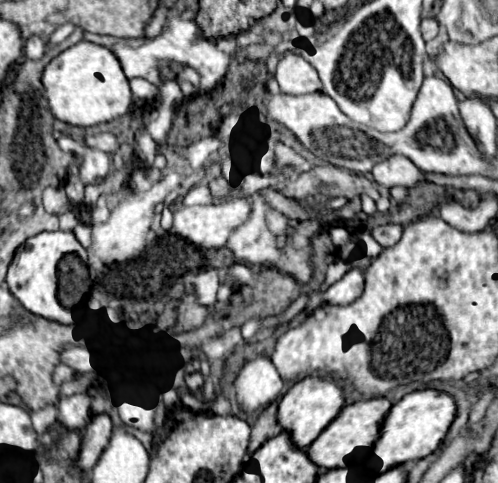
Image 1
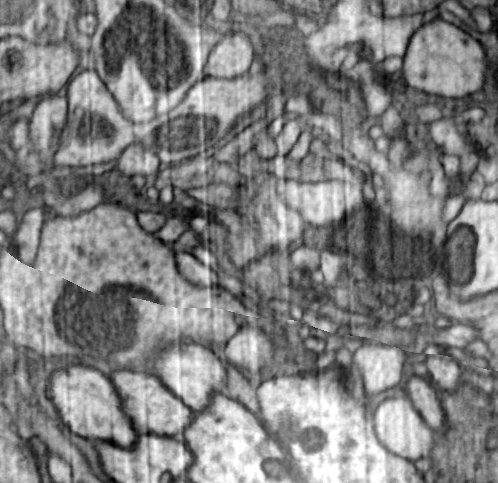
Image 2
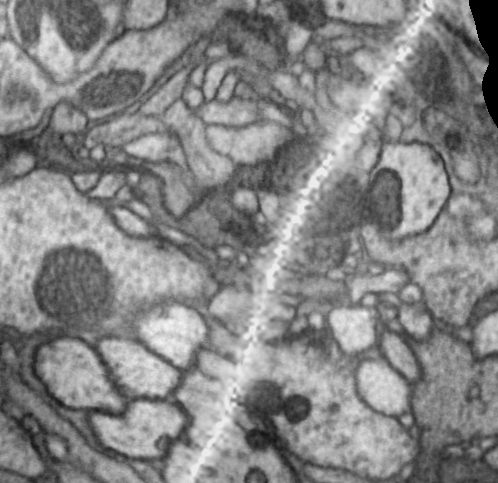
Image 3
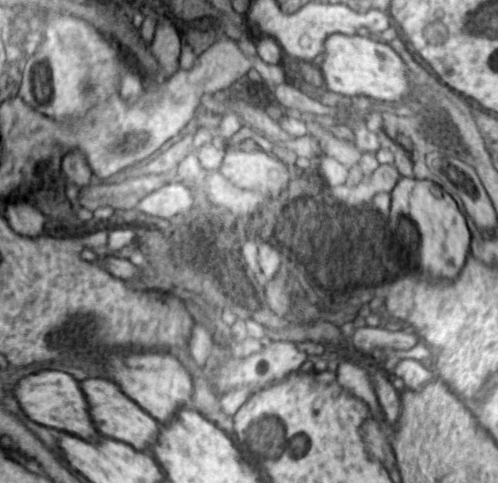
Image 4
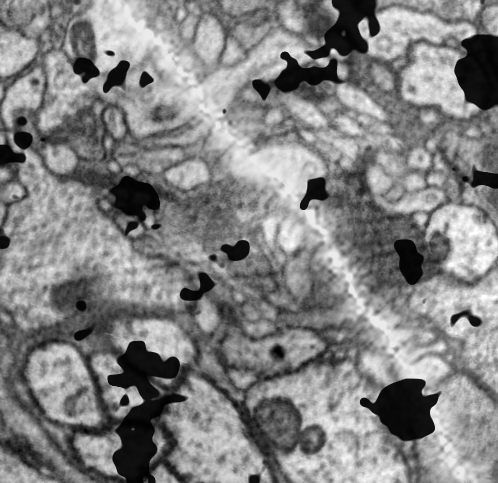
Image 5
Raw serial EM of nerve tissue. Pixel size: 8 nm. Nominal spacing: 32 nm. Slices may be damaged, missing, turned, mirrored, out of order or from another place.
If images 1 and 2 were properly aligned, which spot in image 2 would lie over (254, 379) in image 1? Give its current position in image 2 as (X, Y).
(253, 345)

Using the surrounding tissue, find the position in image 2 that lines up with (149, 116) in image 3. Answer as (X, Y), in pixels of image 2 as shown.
(222, 163)

